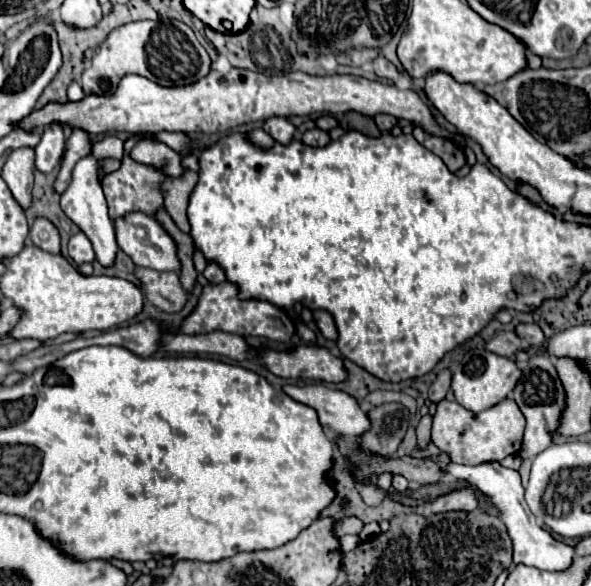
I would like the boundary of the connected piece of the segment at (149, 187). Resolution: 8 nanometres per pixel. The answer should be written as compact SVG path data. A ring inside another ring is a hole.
M137 134L137 136L133 136L131 140L127 140L127 142L125 142L125 158L123 158L121 168L119 168L117 172L107 174L107 176L103 178L103 182L101 182L101 184L103 184L105 198L107 198L107 204L109 204L109 216L111 216L113 220L119 218L119 216L123 216L123 214L127 214L127 212L137 212L137 210L139 210L139 212L145 212L145 214L149 214L149 216L153 216L155 210L163 206L163 192L161 192L161 188L159 188L159 184L163 182L165 174L163 174L161 170L155 170L153 166L139 164L139 162L135 162L135 160L131 160L131 158L127 156L127 152L139 142L141 136L151 138L151 134Z

